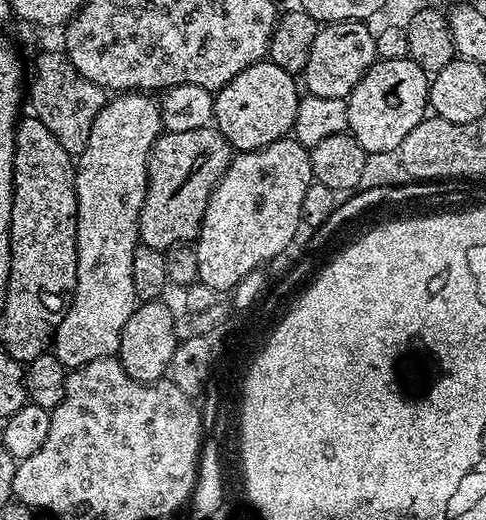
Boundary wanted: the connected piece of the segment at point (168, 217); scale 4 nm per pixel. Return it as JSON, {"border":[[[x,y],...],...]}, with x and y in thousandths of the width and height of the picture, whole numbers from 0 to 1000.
{"border":[[[440,242],[370,254],[337,252],[319,267],[311,294],[302,298],[302,363],[298,388],[286,406],[286,465],[296,477],[342,487],[354,477],[391,471],[409,456],[409,431],[418,425],[422,396],[447,358],[447,350],[475,317],[479,287]]]}

